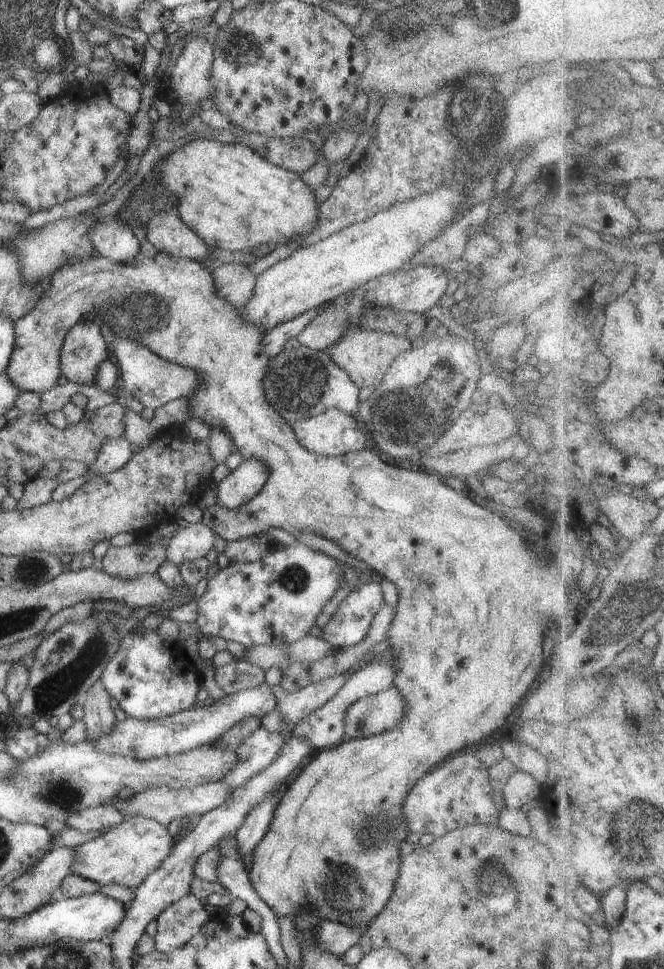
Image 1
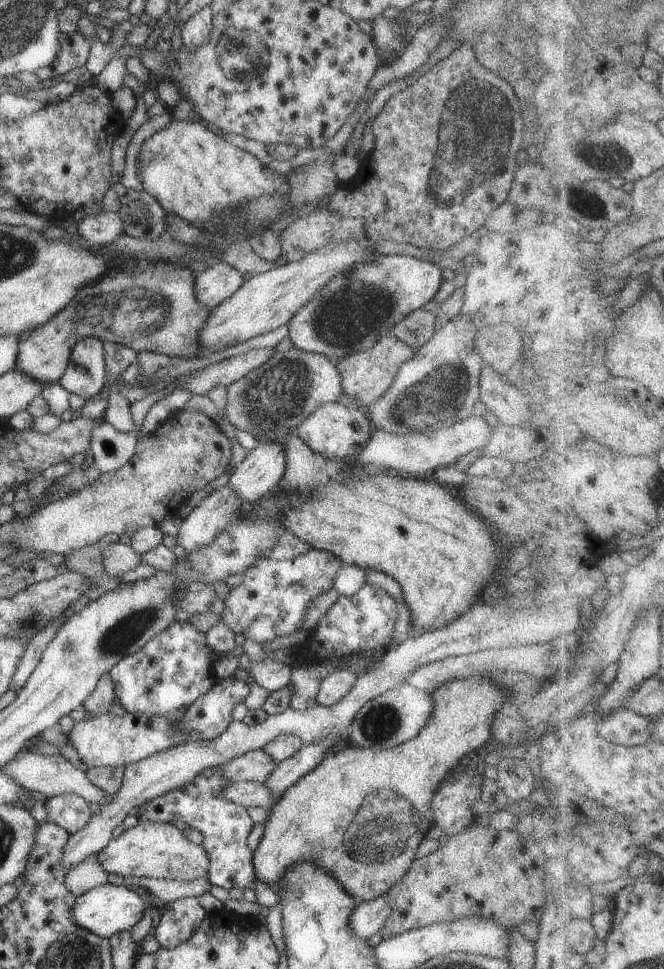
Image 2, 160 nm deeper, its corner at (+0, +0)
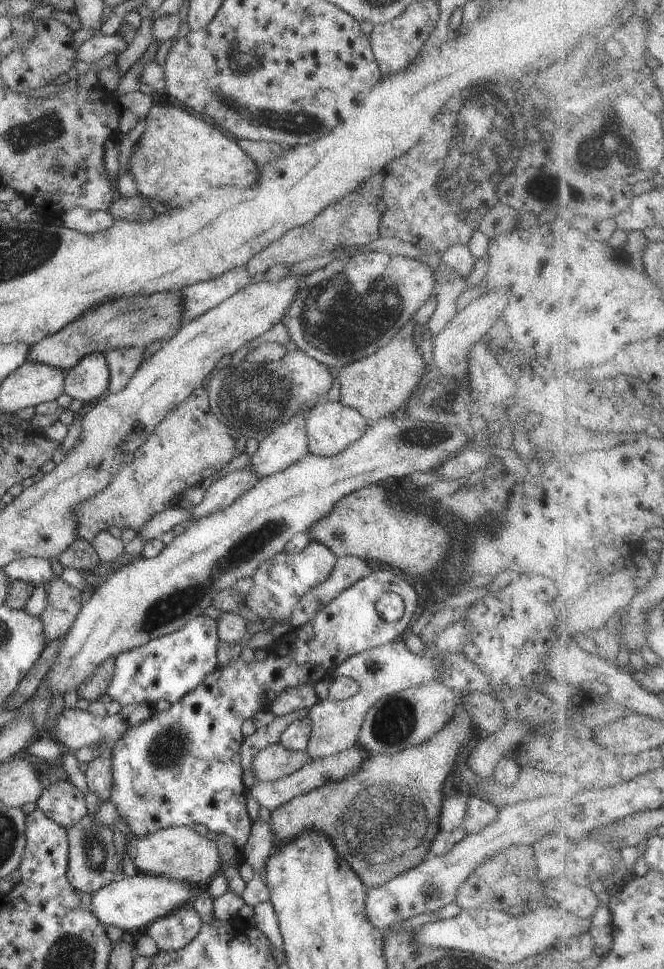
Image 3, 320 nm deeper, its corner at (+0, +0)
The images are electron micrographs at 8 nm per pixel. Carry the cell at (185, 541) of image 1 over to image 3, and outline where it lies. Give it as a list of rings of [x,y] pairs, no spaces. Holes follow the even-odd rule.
[[[244,467],[220,477],[206,490],[202,501],[191,510],[191,523],[232,504],[260,480],[250,467]]]

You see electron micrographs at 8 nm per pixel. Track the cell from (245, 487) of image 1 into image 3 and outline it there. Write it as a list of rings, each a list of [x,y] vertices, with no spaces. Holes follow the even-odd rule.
[[[310,409],[295,412],[259,442],[248,466],[258,478],[284,470],[309,453],[305,418]]]

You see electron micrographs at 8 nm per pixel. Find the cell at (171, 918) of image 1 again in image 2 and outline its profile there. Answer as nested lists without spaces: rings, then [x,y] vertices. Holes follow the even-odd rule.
[[[184,897],[166,904],[156,918],[152,934],[165,949],[185,943],[206,916],[204,907],[196,897]]]

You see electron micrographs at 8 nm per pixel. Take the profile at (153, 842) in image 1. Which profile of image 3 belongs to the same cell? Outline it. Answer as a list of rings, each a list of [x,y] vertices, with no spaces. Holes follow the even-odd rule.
[[[189,825],[166,827],[145,837],[132,837],[132,840],[126,843],[125,852],[134,861],[140,873],[164,875],[196,885],[214,876],[221,866],[217,844],[194,831]]]

